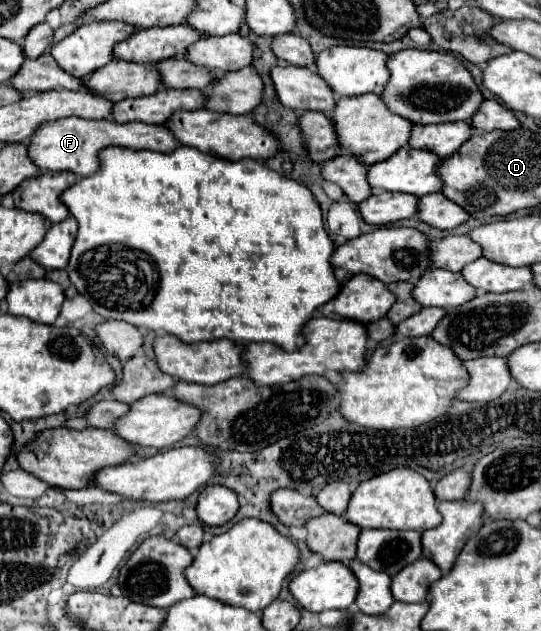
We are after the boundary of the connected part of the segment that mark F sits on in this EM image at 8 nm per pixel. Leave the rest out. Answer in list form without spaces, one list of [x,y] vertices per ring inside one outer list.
[[[62,118],[40,126],[30,140],[30,158],[50,172],[74,172],[76,176],[92,176],[100,168],[100,150],[108,146],[148,148],[158,152],[174,152],[178,140],[166,126],[154,126],[144,122],[114,122],[114,120],[86,120],[86,118]]]

